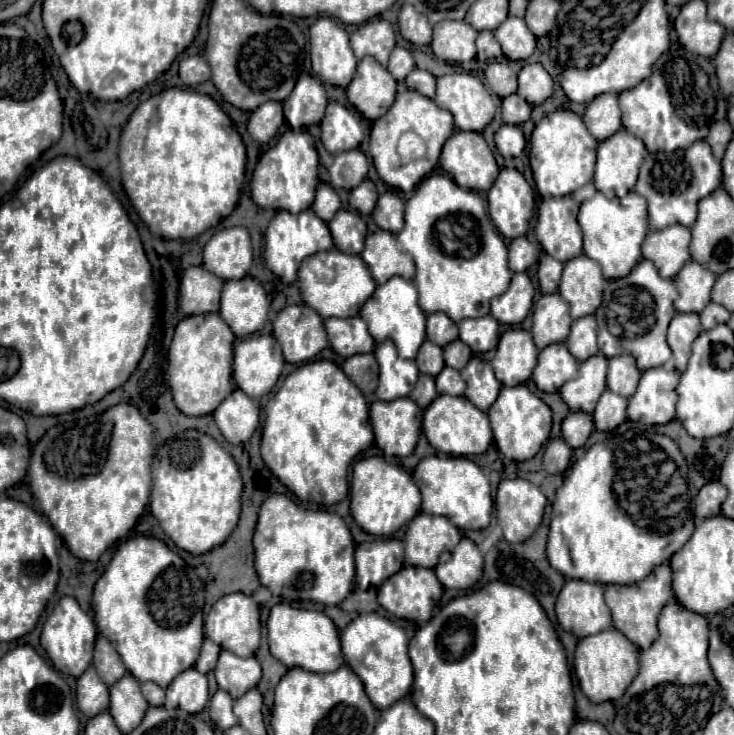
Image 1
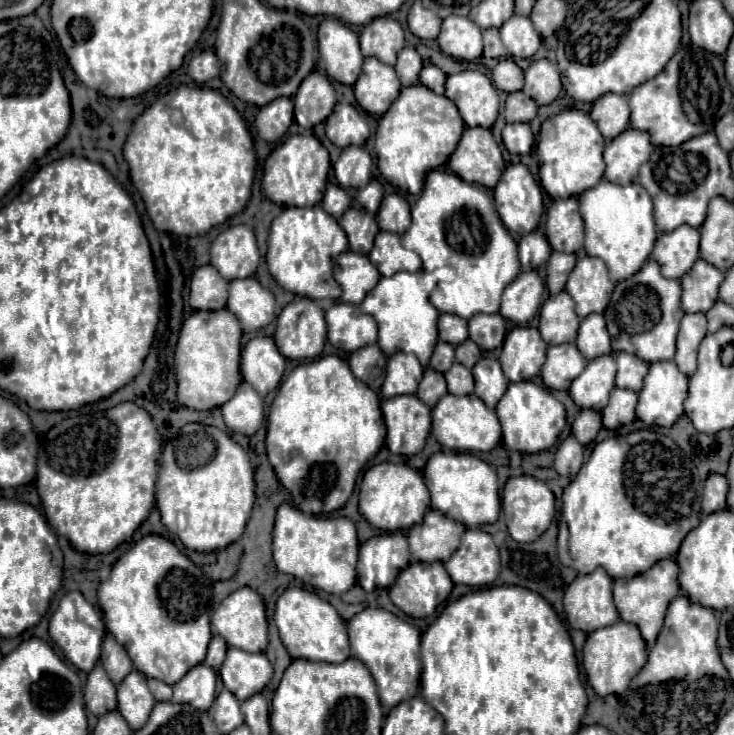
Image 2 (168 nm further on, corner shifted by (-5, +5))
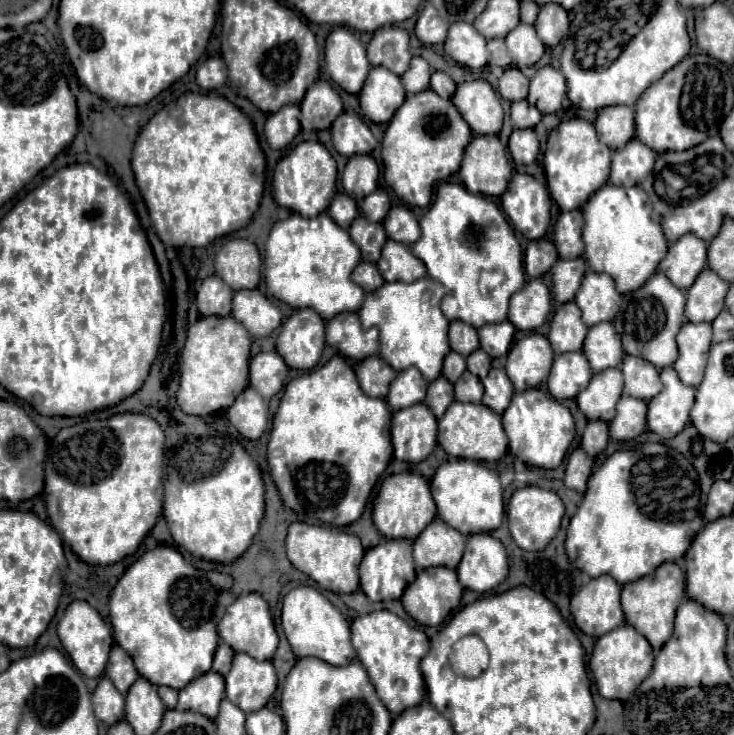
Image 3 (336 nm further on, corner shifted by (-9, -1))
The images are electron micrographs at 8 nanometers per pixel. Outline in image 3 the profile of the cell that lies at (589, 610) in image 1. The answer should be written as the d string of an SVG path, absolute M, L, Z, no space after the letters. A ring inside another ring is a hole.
M608 574L590 580L570 604L574 624L588 636L602 636L624 624L620 606L622 586Z

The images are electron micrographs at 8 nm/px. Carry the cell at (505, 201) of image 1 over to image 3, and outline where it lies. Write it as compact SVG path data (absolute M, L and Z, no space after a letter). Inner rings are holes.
M516 172L500 200L508 220L522 236L528 240L544 238L550 224L550 196L544 184L530 174Z

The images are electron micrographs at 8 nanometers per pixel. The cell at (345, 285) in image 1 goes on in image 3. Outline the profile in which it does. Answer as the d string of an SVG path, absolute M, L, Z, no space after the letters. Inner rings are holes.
M360 262L360 264L356 266L352 278L354 278L354 282L356 282L358 286L364 288L364 292L372 292L372 290L376 290L378 286L384 284L384 278L382 278L382 274L378 272L376 264L370 264L370 262Z

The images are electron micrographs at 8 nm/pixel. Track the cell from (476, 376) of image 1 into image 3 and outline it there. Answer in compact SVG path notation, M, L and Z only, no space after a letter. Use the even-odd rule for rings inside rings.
M492 368L490 374L482 380L482 384L486 388L484 398L482 398L482 404L484 406L490 406L494 412L502 414L506 410L506 406L510 404L510 398L514 394L514 386L508 380L506 372Z

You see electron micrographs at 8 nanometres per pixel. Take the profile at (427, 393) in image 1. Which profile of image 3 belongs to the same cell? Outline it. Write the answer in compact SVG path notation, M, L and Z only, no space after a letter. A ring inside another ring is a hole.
M444 376L436 378L428 386L428 394L426 394L424 402L426 402L426 406L430 406L434 416L440 420L442 414L446 412L446 408L454 402L454 384L450 380L446 380Z

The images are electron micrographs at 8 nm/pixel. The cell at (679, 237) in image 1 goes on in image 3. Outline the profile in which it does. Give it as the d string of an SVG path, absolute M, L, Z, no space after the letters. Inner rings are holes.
M684 234L678 242L670 244L666 258L660 262L658 272L666 274L674 286L688 290L698 274L706 268L708 244L694 234Z

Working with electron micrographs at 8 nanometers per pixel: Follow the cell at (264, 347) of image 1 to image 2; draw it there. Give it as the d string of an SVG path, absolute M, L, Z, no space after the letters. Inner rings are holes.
M270 336L252 338L242 350L242 378L252 384L260 396L266 396L280 384L284 368L286 358L278 352L274 338Z

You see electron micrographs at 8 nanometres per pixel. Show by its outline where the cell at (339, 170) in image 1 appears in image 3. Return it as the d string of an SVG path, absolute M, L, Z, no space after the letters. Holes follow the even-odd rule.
M354 156L344 168L342 186L348 194L364 198L376 190L378 174L378 164L372 156Z

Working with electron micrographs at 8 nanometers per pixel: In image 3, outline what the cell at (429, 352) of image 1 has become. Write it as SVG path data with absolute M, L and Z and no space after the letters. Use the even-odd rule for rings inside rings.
M450 352L446 358L444 358L444 366L442 366L442 374L446 378L450 378L450 382L456 382L466 370L466 358L460 356L458 352Z

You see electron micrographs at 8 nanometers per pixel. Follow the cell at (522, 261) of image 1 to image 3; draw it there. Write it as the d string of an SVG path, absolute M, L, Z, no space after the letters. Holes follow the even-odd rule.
M538 240L538 242L530 242L524 254L524 266L526 266L526 274L530 278L540 278L544 276L552 264L558 260L558 252L554 250L554 244L548 240Z

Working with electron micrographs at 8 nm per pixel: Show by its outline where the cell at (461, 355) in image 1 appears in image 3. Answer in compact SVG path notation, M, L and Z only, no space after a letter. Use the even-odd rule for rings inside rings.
M482 348L474 350L474 354L470 354L470 356L466 358L468 370L470 370L472 374L476 374L478 378L484 378L484 376L488 374L488 370L490 370L490 362L492 362L492 358L490 358Z

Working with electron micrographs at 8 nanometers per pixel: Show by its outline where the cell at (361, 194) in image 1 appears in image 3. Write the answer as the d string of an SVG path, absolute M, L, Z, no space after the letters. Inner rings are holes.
M378 188L374 194L366 196L360 206L362 216L366 216L370 222L382 222L384 216L388 214L388 210L390 210L390 196L382 188Z

